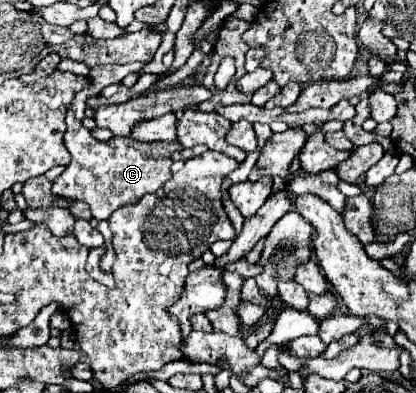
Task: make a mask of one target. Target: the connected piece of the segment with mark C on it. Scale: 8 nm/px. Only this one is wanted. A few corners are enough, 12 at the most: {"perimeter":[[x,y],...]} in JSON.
{"perimeter":[[140,63],[96,65],[76,93],[64,143],[72,155],[52,193],[108,219],[170,177],[174,143],[98,141],[86,99]]}

